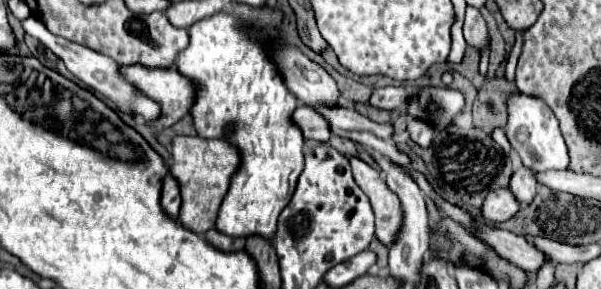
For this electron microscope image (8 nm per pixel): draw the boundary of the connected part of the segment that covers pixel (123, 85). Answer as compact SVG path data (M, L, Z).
M29 16L27 20L23 20L21 26L23 26L23 30L25 30L27 34L35 36L35 38L37 38L39 42L43 42L49 50L53 50L53 52L65 62L67 70L69 70L73 76L77 76L81 82L85 82L85 84L87 84L89 88L93 88L95 92L99 92L99 94L103 94L105 98L113 100L113 102L117 104L119 112L125 112L125 114L131 114L131 116L141 116L147 124L151 124L153 120L161 118L161 114L163 114L163 112L161 112L161 106L159 106L155 100L151 100L149 96L145 96L139 88L135 88L129 80L125 80L125 78L121 76L121 64L115 62L113 58L109 58L109 56L105 56L105 54L99 54L99 52L95 52L95 50L91 50L91 48L87 48L87 46L75 44L75 42L69 42L69 40L65 40L65 38L61 38L61 36L51 34L51 32L45 28L45 24L43 24L41 20L37 20L35 16Z

